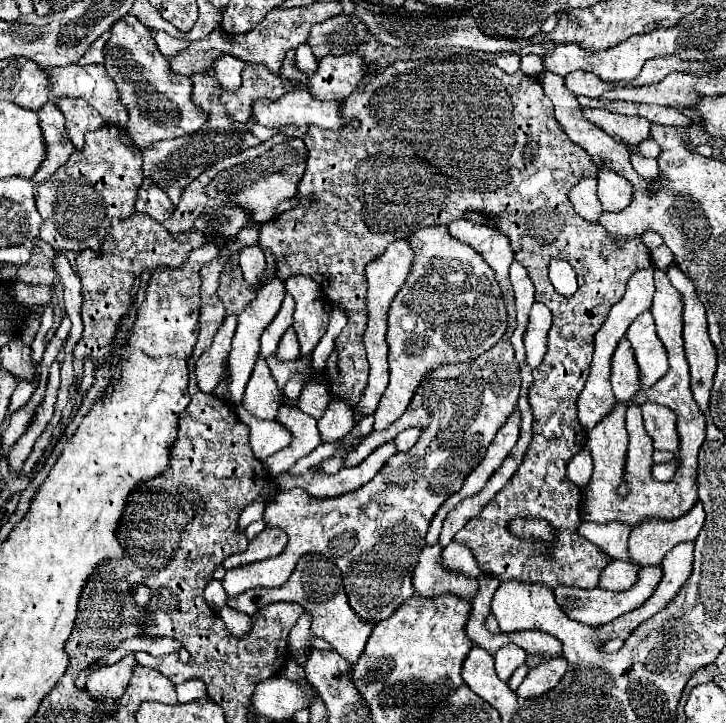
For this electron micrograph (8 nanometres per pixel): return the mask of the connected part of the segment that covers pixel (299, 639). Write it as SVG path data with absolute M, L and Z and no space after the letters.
M305 612L299 622L293 626L289 638L287 638L289 650L295 654L307 646L311 646L320 650L331 650L332 646L324 640L317 638L311 634L311 614Z

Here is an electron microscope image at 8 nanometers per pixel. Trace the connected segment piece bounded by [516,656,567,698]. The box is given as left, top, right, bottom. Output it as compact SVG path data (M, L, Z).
M553 658L537 668L533 668L524 681L516 690L516 694L523 698L539 697L549 690L553 690L559 680L563 678L563 674L567 672L567 660L561 658Z

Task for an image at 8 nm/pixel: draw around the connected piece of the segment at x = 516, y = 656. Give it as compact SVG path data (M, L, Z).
M503 646L497 654L495 654L495 670L497 676L507 682L507 678L515 672L515 668L519 668L527 658L527 652L521 650L519 646Z

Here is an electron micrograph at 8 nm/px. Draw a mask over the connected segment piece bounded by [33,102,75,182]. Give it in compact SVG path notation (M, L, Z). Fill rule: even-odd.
M47 102L39 112L39 122L45 134L45 144L47 144L47 158L39 166L37 174L33 176L35 182L47 180L59 166L67 162L67 158L73 154L73 144L69 142L67 130L65 130L65 116L57 108L55 102Z

